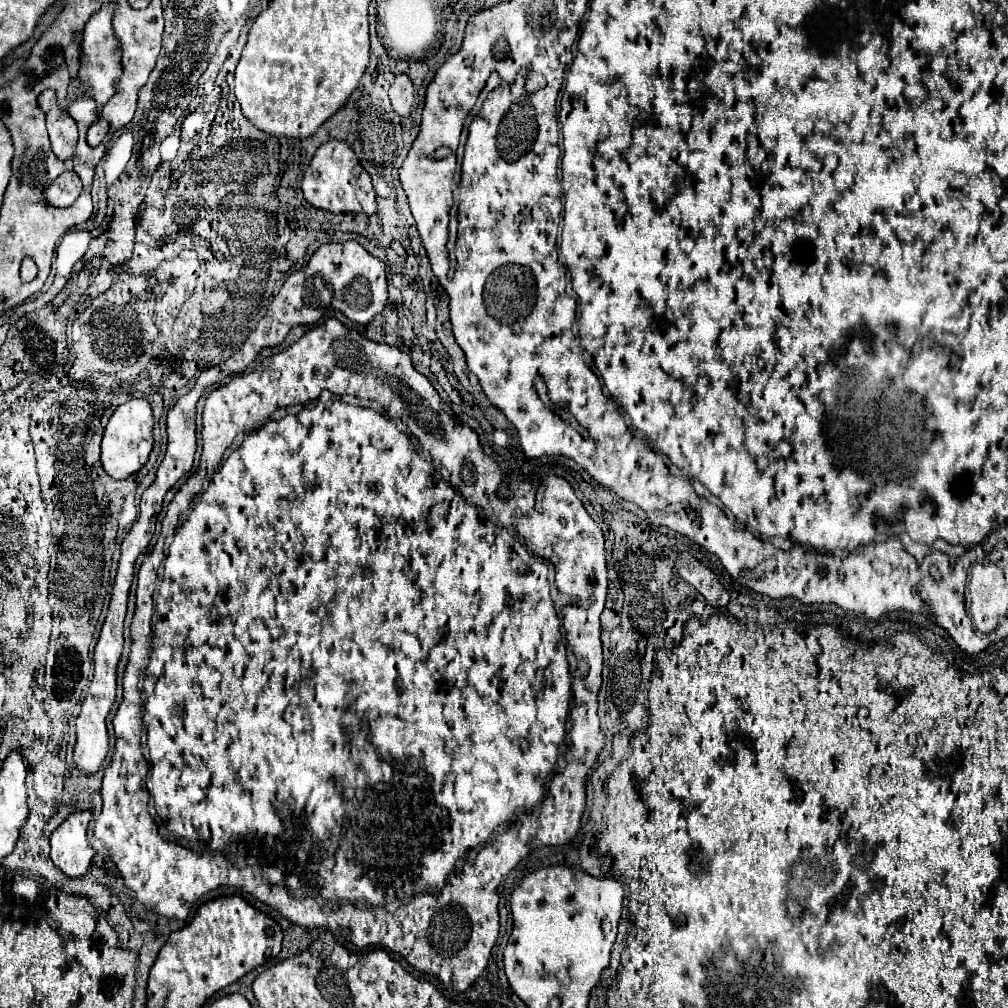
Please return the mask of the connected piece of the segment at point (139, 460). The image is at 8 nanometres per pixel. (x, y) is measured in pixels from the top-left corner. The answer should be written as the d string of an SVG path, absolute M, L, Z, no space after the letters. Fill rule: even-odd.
M132 398L116 408L116 412L110 416L110 422L102 438L102 466L108 476L112 476L114 480L124 480L134 472L138 472L148 462L148 456L154 446L152 428L154 428L154 414L148 400Z

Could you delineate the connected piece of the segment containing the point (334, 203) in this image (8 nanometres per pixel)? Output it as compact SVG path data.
M330 140L316 150L308 170L304 172L302 190L304 190L304 198L314 208L328 210L332 214L342 214L342 212L374 214L376 212L376 194L370 176L362 168L352 148L342 140Z

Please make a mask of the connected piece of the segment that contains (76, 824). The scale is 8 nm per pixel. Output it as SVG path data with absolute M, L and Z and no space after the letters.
M88 810L74 812L50 836L50 860L70 878L84 876L96 854L86 840L90 818Z

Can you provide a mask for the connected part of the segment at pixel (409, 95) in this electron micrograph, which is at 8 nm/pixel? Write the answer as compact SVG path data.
M398 74L390 86L390 102L392 108L406 116L414 108L414 86L406 74Z

